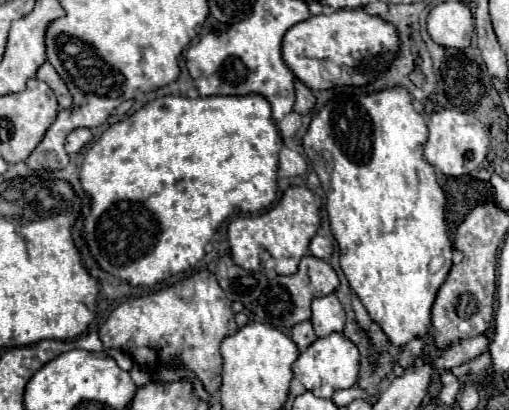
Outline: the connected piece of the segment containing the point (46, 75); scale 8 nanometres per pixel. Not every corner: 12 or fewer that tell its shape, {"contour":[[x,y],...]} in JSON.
{"contour":[[50,62],[36,78],[54,90],[60,108],[70,108],[72,96]]}

